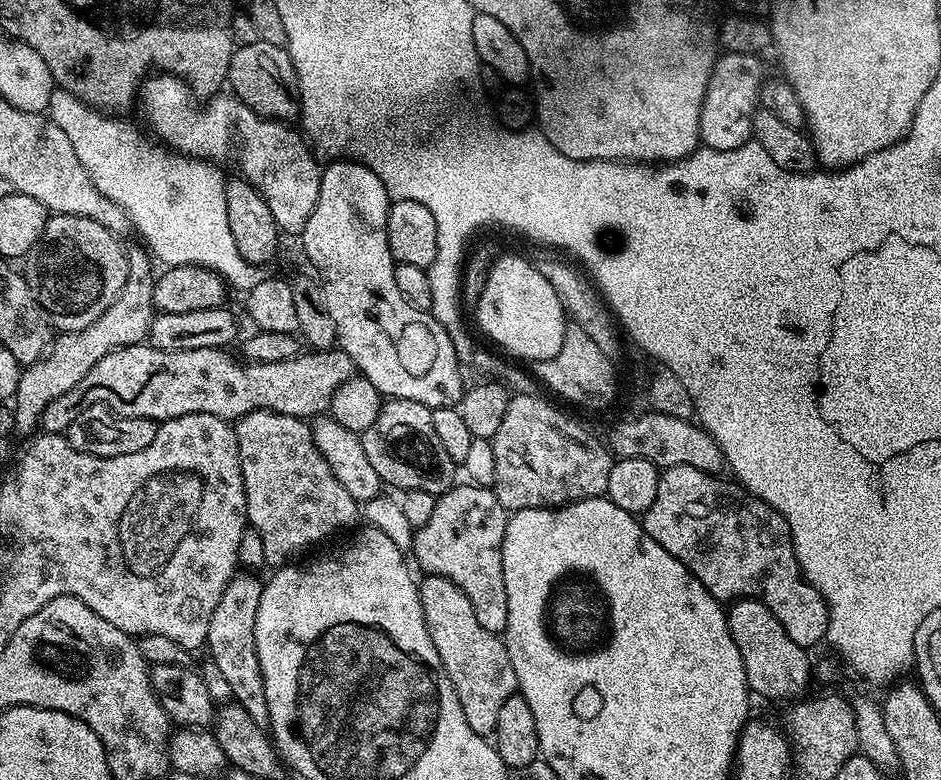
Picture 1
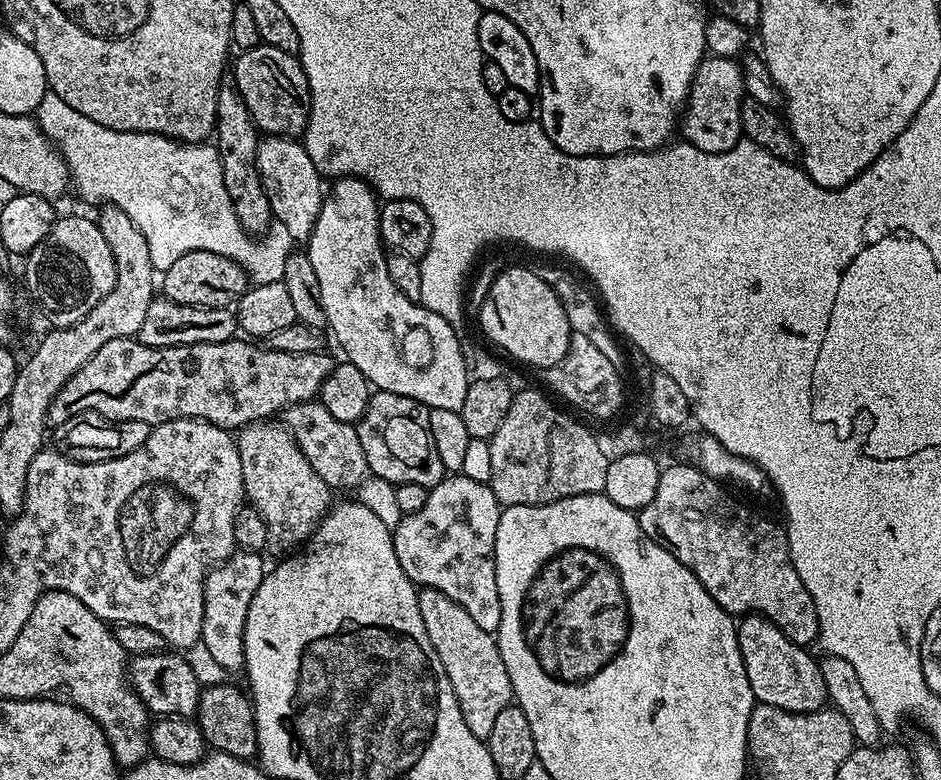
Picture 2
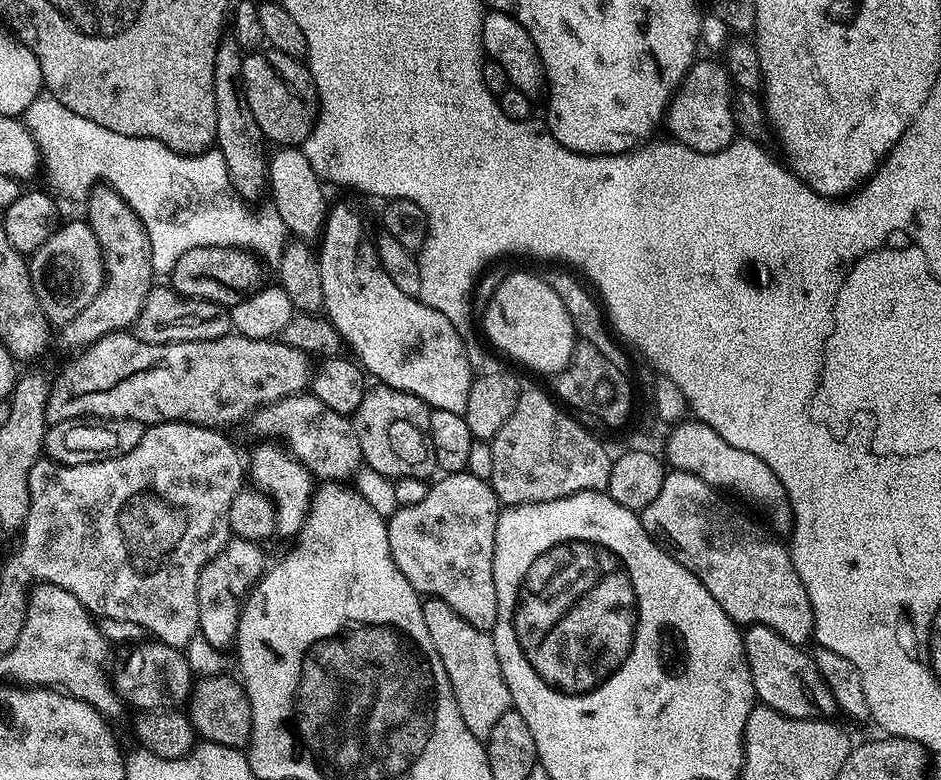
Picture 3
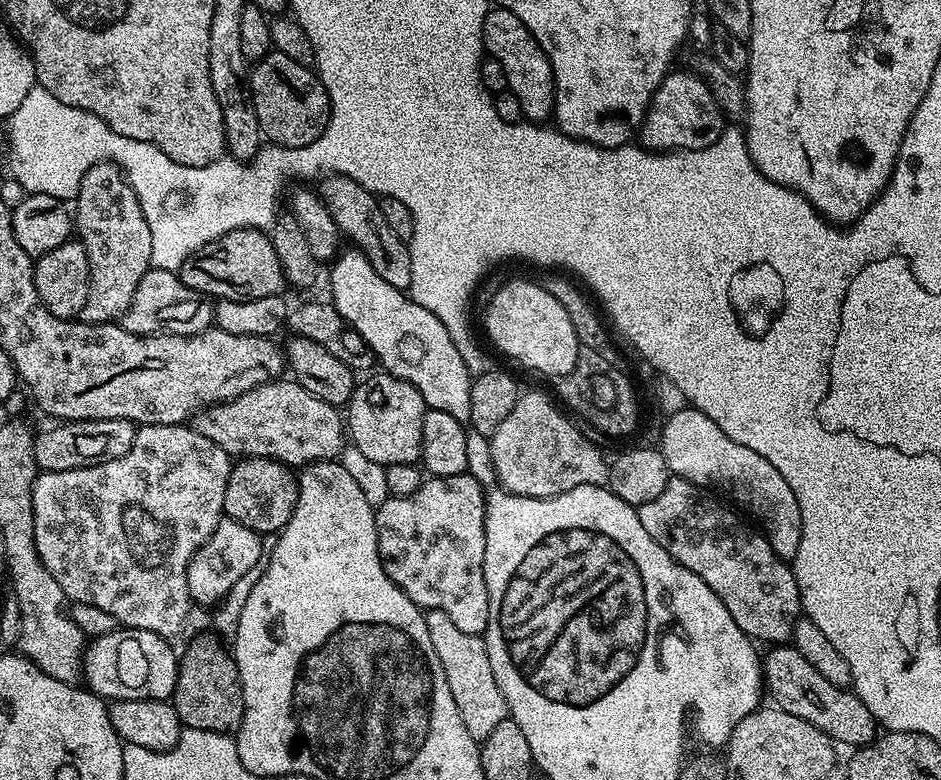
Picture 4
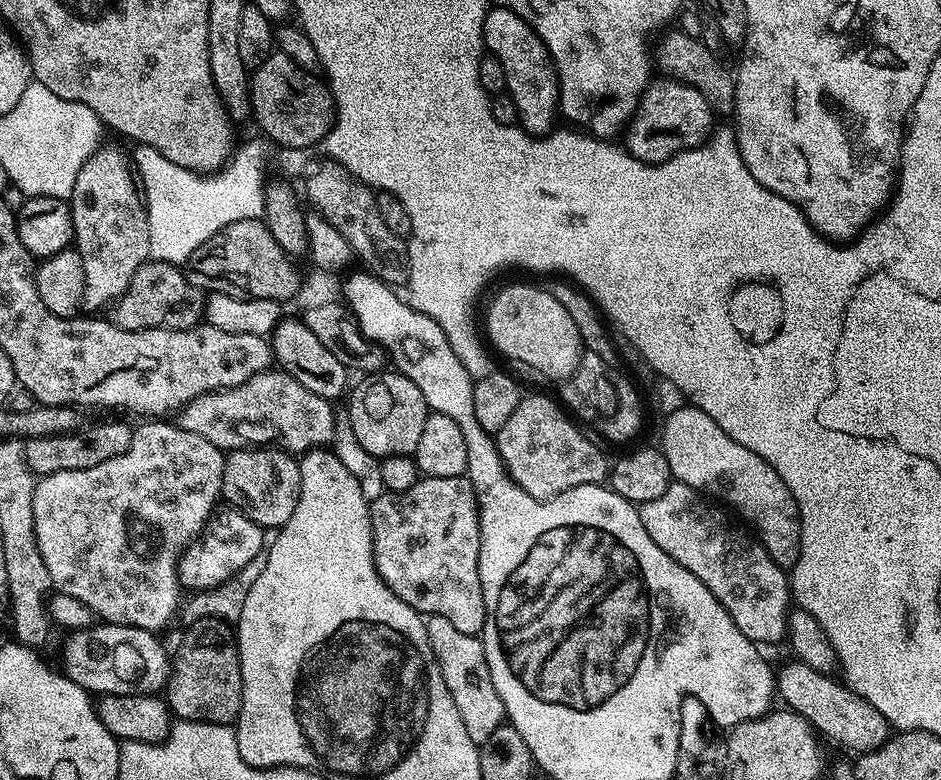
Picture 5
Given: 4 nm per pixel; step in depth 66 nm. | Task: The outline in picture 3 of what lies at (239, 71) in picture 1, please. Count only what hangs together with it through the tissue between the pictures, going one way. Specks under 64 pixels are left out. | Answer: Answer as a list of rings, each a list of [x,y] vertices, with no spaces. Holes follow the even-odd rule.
[[[257,50],[245,55],[242,78],[246,102],[250,102],[254,119],[258,121],[258,126],[262,126],[265,141],[269,145],[286,148],[304,145],[320,113],[320,99],[307,63],[281,52]]]

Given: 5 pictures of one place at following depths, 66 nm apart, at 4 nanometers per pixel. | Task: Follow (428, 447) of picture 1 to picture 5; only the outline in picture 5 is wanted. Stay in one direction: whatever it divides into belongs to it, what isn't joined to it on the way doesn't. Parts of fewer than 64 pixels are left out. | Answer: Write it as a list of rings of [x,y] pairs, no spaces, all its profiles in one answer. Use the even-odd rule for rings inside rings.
[[[381,370],[365,375],[351,389],[348,400],[348,416],[346,423],[354,430],[358,442],[377,458],[389,456],[412,456],[418,446],[418,438],[422,434],[422,426],[426,426],[426,418],[430,411],[426,398],[422,398],[422,390],[410,382],[410,378],[399,370]]]

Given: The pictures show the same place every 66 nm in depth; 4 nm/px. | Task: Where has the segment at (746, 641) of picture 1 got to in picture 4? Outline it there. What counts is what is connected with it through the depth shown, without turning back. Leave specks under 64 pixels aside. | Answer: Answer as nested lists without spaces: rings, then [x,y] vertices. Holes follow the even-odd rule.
[[[772,646],[767,649],[762,660],[764,682],[767,691],[776,695],[775,703],[785,708],[790,714],[808,720],[818,730],[822,730],[837,745],[854,744],[863,746],[871,744],[878,736],[878,725],[874,714],[857,698],[855,691],[834,686],[834,682],[826,682],[802,654],[791,646]]]

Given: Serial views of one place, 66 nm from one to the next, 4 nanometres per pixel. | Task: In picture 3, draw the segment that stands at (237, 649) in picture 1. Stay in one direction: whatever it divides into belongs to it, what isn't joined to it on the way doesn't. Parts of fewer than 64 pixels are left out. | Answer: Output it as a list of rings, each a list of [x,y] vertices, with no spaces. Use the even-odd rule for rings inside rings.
[[[229,539],[228,545],[202,570],[198,578],[199,635],[212,648],[224,648],[236,638],[236,627],[240,621],[242,601],[255,588],[266,571],[264,552],[254,540]]]

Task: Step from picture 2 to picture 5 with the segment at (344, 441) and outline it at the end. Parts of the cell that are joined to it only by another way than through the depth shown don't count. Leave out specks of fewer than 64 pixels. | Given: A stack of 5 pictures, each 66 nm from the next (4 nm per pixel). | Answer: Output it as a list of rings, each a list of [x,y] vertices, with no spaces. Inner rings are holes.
[[[272,371],[258,372],[233,388],[207,392],[189,400],[179,409],[180,427],[206,438],[206,442],[214,442],[214,446],[222,450],[244,450],[249,446],[268,446],[276,441],[282,442],[289,453],[302,454],[315,446],[331,445],[336,431],[333,405],[306,390],[306,386],[289,372]]]

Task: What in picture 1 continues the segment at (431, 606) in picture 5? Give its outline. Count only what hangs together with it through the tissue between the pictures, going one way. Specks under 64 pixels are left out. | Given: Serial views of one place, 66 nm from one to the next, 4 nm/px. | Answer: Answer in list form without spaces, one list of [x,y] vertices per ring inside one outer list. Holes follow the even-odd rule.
[[[457,483],[448,492],[443,492],[436,497],[434,512],[430,519],[420,528],[415,529],[415,536],[410,549],[411,555],[416,555],[416,560],[430,576],[441,576],[454,586],[458,586],[470,598],[470,606],[474,606],[474,615],[478,622],[486,626],[486,630],[502,634],[506,631],[508,606],[506,604],[506,586],[502,576],[502,542],[506,534],[509,513],[498,502],[495,491],[491,487],[479,488],[476,484]]]

